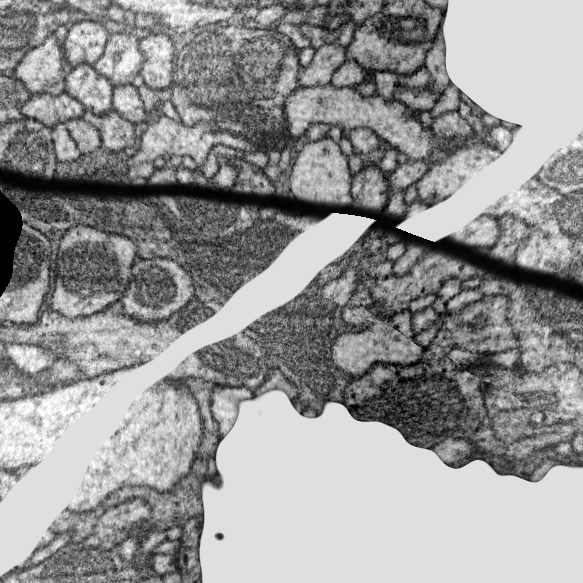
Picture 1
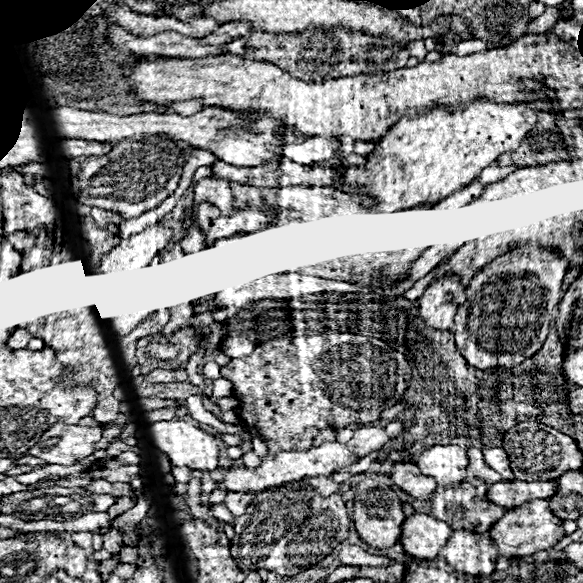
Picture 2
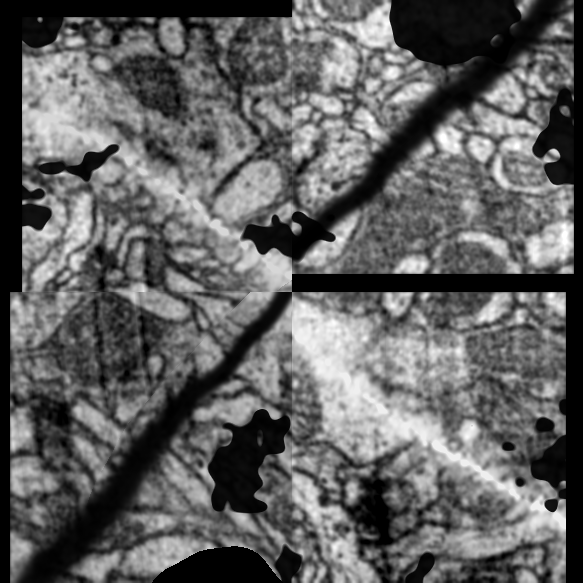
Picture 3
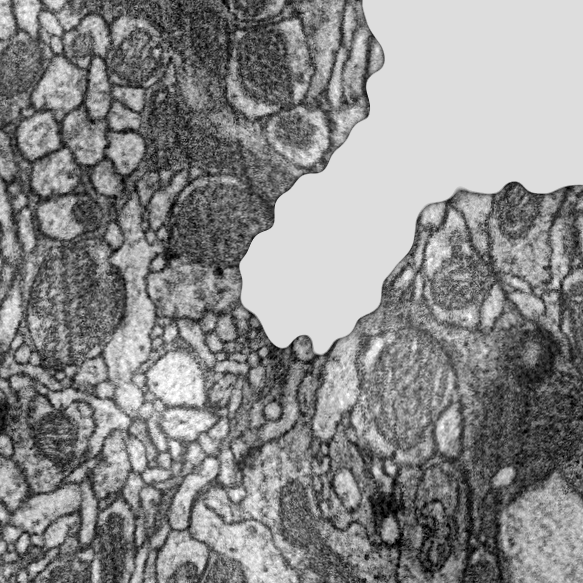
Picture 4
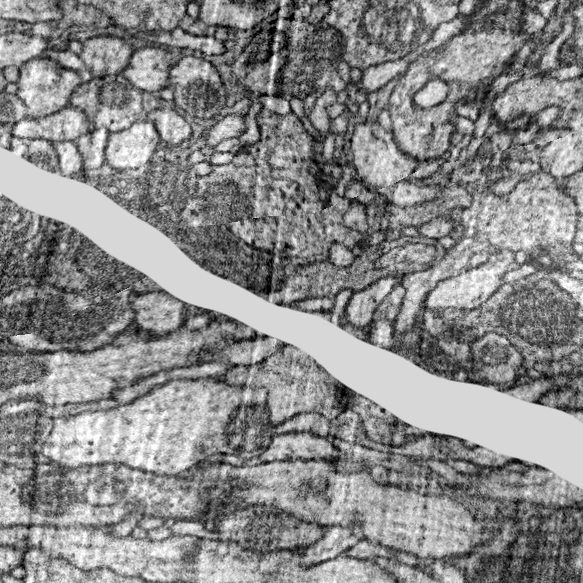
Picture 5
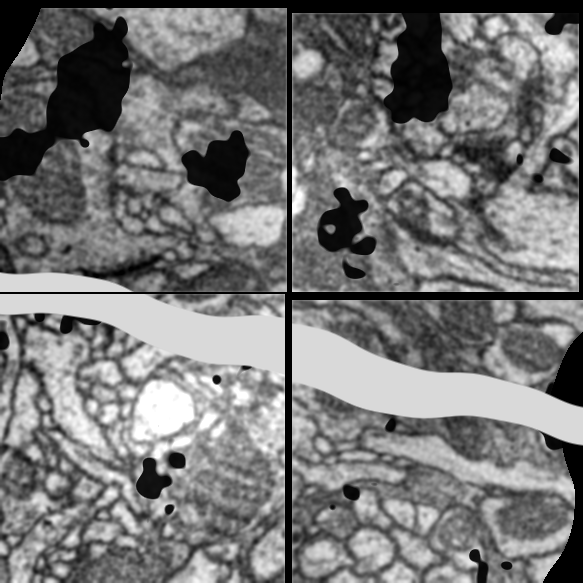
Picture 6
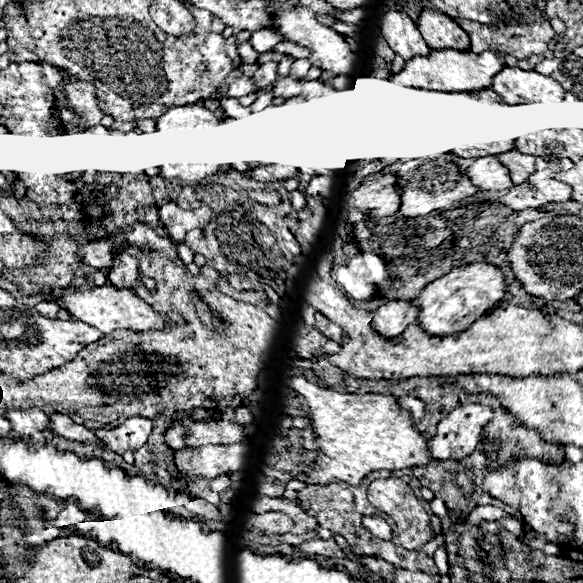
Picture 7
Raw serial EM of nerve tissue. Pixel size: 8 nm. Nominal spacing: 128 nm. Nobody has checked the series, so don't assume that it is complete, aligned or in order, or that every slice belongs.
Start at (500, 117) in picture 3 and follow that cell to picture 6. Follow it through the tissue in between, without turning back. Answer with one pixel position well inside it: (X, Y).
(418, 551)

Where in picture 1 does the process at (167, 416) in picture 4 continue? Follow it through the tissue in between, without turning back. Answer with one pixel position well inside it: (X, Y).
(370, 191)

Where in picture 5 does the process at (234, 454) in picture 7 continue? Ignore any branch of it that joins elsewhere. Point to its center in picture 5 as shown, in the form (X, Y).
(308, 446)

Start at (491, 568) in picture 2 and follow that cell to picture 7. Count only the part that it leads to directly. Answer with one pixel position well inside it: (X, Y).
(435, 30)

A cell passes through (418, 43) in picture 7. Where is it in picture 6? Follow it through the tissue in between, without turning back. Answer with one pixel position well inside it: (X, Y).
(321, 555)

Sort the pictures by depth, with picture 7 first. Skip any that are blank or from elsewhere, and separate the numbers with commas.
7, 3, 5, 2, 4, 1, 6

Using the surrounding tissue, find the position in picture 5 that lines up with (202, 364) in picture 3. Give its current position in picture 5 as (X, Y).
(407, 328)

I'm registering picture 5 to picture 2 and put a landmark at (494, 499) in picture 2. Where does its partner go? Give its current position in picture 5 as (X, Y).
(83, 109)

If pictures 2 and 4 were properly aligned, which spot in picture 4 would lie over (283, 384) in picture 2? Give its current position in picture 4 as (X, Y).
(222, 289)

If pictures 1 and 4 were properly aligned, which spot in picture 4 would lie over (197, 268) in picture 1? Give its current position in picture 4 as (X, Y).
(285, 175)

